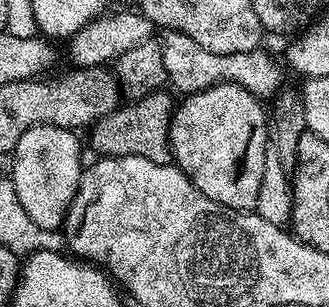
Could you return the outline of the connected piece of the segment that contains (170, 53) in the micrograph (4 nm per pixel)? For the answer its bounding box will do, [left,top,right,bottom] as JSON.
[159,29,281,98]

